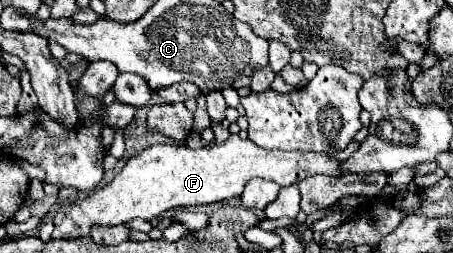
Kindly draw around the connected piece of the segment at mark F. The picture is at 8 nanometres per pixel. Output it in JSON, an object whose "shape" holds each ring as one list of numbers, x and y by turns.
{"shape":[[229,135,225,143,215,143,203,149,189,149,187,145,151,145,149,149,133,155,109,185,91,191,77,203,61,205,53,217,53,237,87,237,91,225,121,225,137,217,151,221,173,207,191,207,233,199,239,197,247,181,255,177,289,187,313,175,339,177,341,161,325,153,267,151,249,139,241,139,239,135]]}

